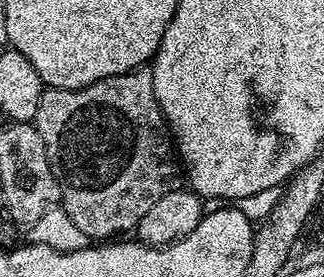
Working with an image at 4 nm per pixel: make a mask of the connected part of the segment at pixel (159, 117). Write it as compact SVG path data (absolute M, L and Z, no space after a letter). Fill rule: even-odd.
M151 70L127 71L121 75L106 77L77 91L61 87L47 88L38 101L34 126L46 145L52 171L60 182L64 212L89 240L107 240L108 223L139 223L156 202L166 197L166 193L177 190L179 183L176 182L179 179L181 182L182 164L164 122L164 114L154 97Z

